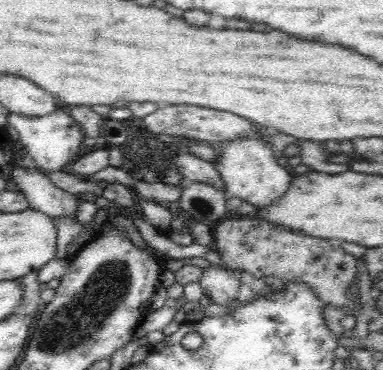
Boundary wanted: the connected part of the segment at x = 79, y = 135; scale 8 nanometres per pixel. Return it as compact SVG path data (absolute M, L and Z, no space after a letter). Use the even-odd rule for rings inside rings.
M62 106L56 112L49 113L48 116L20 116L9 114L7 122L12 124L18 131L19 142L27 154L32 156L38 171L61 172L69 168L70 160L74 162L78 158L78 150L85 136L82 127L69 115Z

